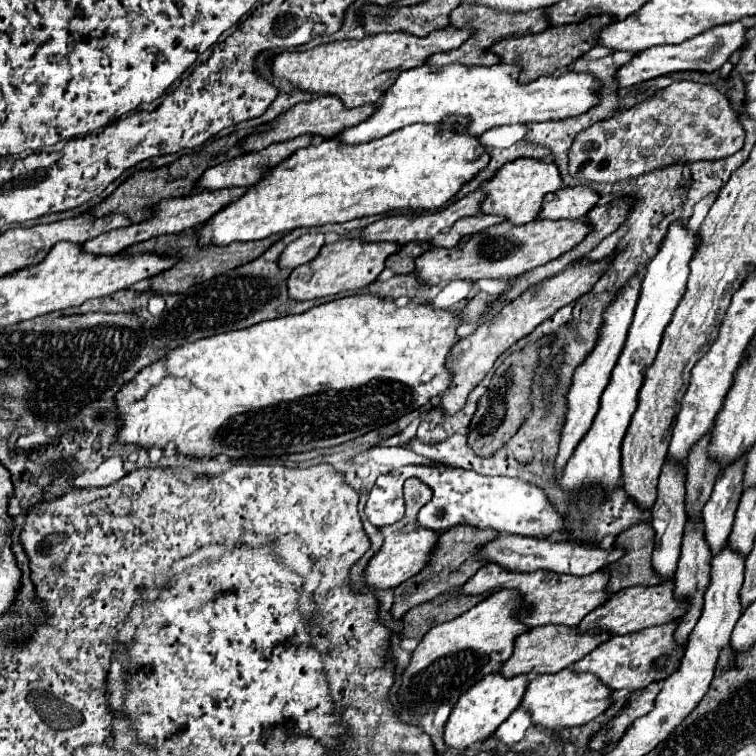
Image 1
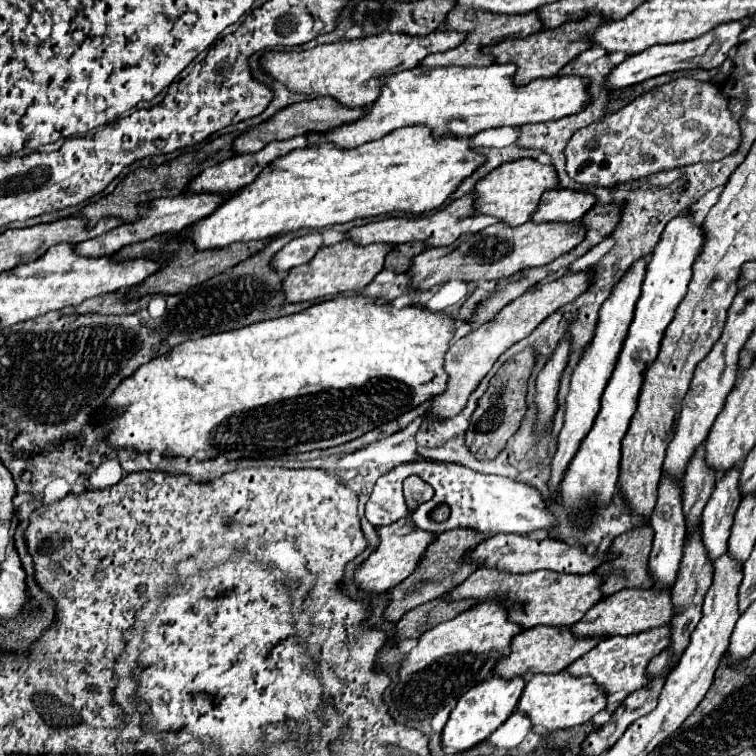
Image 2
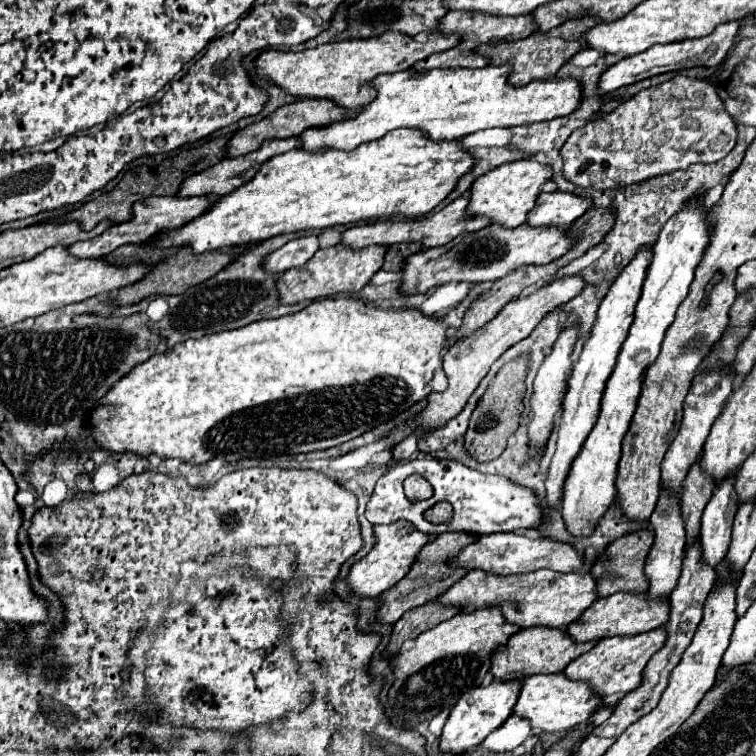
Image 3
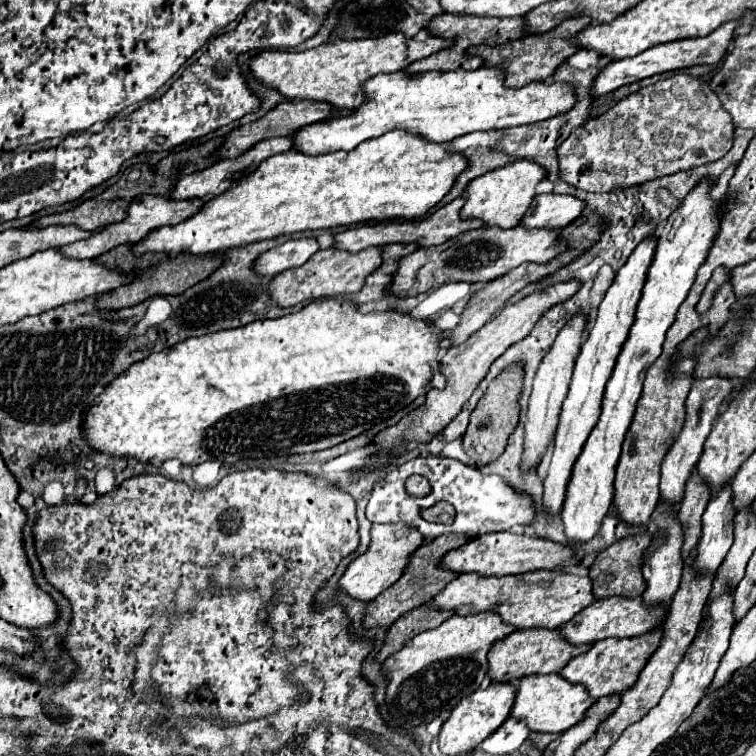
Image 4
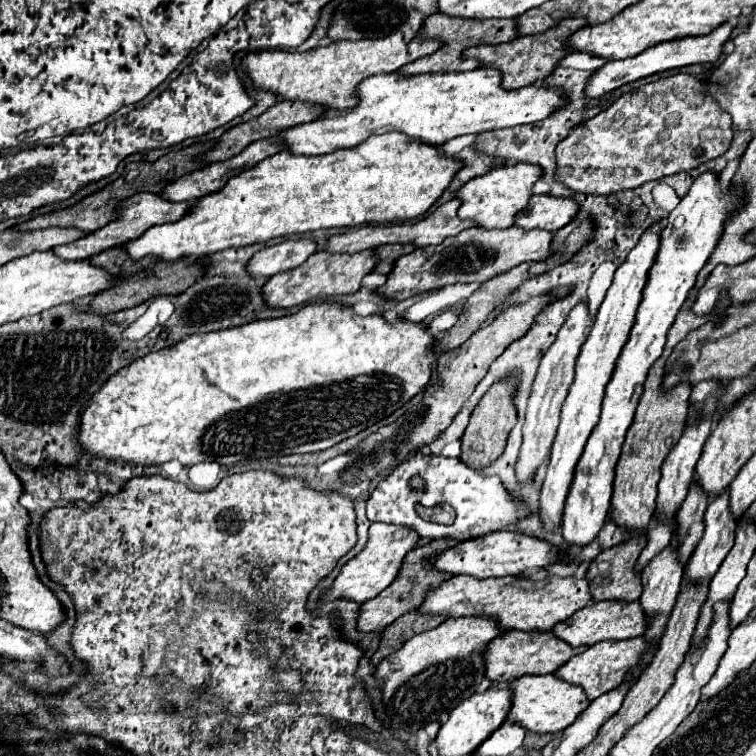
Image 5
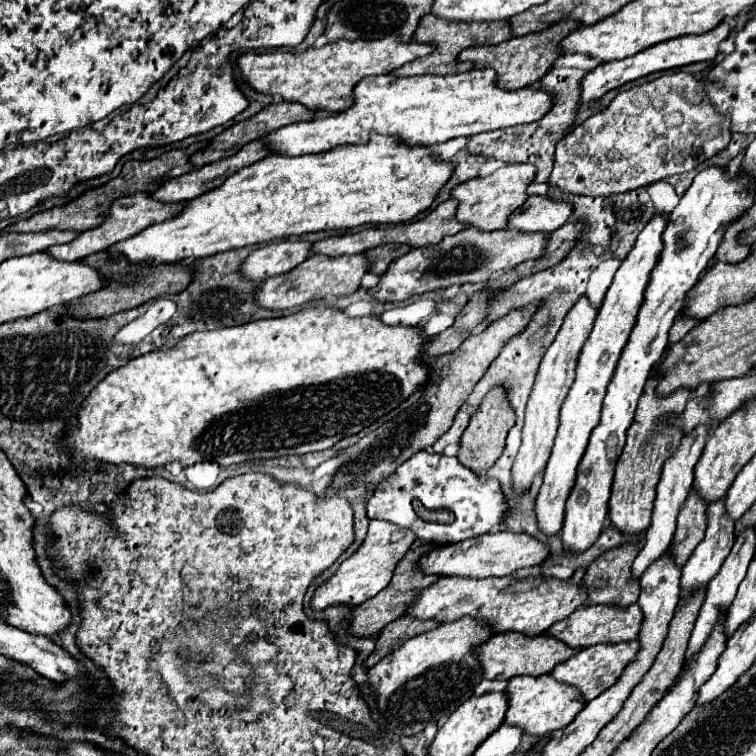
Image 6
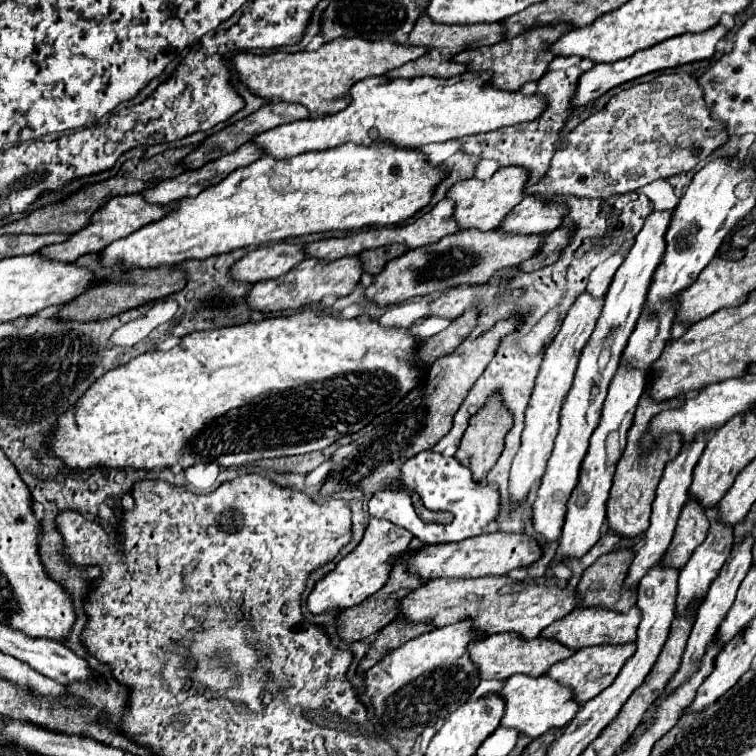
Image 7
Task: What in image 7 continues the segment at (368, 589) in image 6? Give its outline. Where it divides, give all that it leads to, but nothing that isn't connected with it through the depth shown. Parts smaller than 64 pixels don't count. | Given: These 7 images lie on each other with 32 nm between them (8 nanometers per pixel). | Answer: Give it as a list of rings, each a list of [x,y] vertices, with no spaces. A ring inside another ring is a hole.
[[[370,518],[370,524],[364,532],[364,538],[358,542],[358,546],[342,558],[332,572],[328,572],[322,580],[318,580],[306,600],[306,608],[310,614],[322,614],[328,610],[342,610],[360,604],[366,596],[374,594],[380,586],[384,586],[384,580],[388,580],[390,562],[408,548],[412,540],[412,534],[392,522],[386,522],[382,518]]]

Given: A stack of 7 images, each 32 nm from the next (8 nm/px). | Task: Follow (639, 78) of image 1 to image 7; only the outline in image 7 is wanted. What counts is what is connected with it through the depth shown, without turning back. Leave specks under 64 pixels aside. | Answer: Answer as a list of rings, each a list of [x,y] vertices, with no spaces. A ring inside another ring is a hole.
[[[716,24],[714,28],[706,30],[706,32],[700,32],[700,34],[680,34],[680,36],[674,36],[674,38],[668,38],[652,48],[646,48],[646,50],[640,50],[640,52],[634,52],[632,56],[624,58],[624,60],[618,60],[618,62],[612,62],[612,64],[596,64],[594,68],[586,70],[578,84],[576,84],[576,94],[572,96],[572,106],[578,108],[578,106],[584,106],[596,98],[600,98],[604,92],[608,92],[610,88],[614,86],[620,86],[628,80],[634,80],[634,78],[640,78],[648,72],[658,72],[658,70],[666,70],[666,68],[676,68],[676,66],[682,66],[682,64],[688,64],[688,62],[696,62],[696,60],[708,60],[714,56],[716,52],[716,42],[722,40],[726,36],[726,28],[722,24]]]

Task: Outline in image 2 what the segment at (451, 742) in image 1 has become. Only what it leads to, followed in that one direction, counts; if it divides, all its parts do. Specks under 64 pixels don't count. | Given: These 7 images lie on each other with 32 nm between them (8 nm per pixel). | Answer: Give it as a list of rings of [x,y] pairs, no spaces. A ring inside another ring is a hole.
[[[490,678],[488,682],[478,684],[476,688],[470,688],[464,696],[460,696],[456,708],[450,712],[450,718],[442,730],[442,746],[452,746],[456,752],[470,750],[472,746],[484,742],[488,734],[492,734],[500,724],[506,722],[506,718],[514,712],[520,692],[524,688],[524,678]]]

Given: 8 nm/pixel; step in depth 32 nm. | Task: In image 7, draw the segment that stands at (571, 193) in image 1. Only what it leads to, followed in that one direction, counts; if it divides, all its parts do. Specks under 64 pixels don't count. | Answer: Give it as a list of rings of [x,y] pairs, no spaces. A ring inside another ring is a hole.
[[[524,196],[524,200],[514,206],[514,210],[500,224],[500,232],[516,234],[538,234],[552,232],[562,224],[564,208],[554,204],[540,204],[534,196]]]

